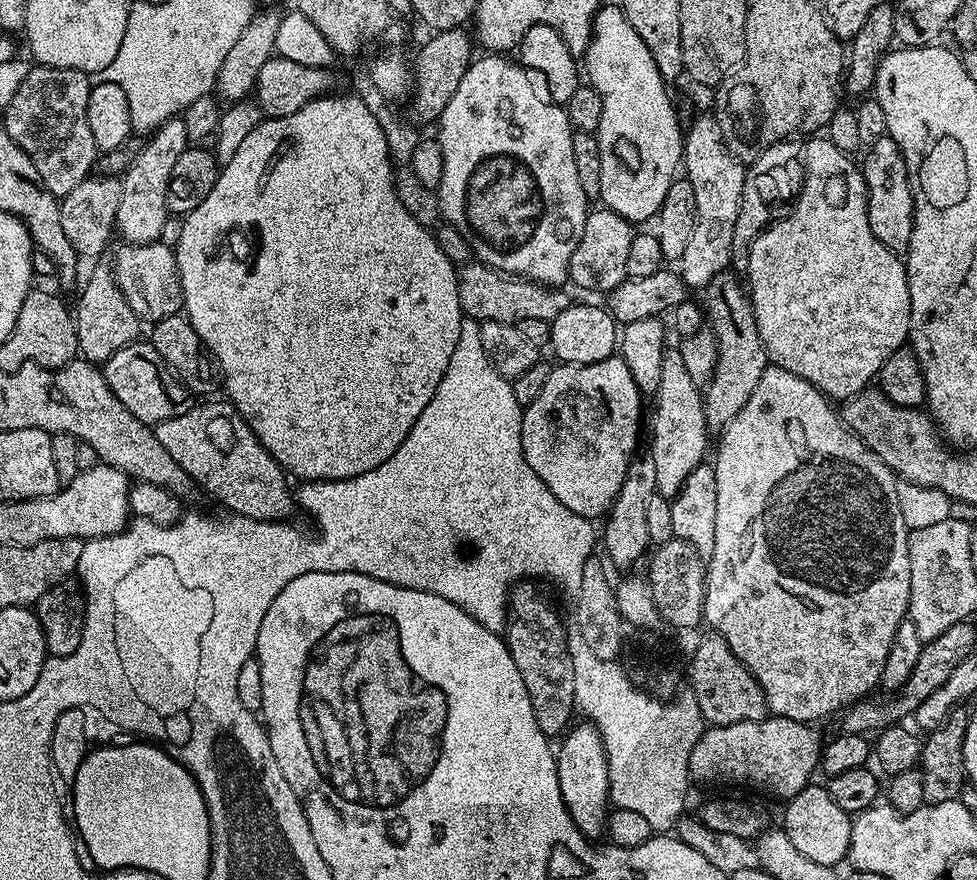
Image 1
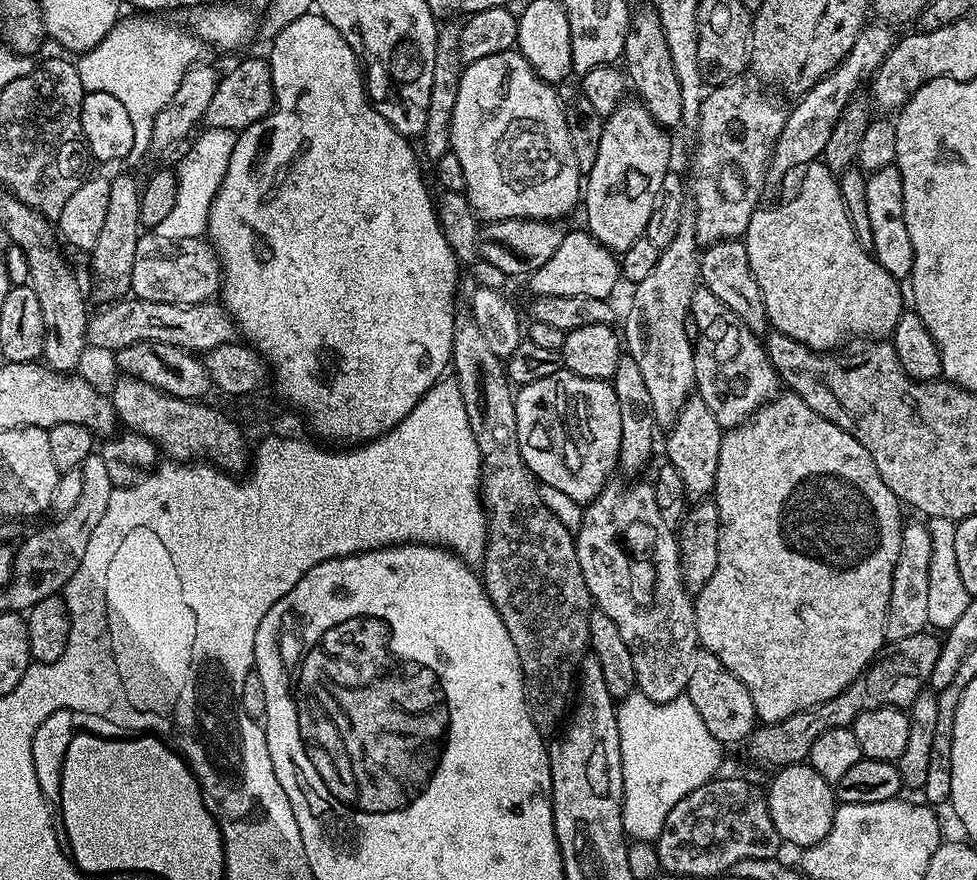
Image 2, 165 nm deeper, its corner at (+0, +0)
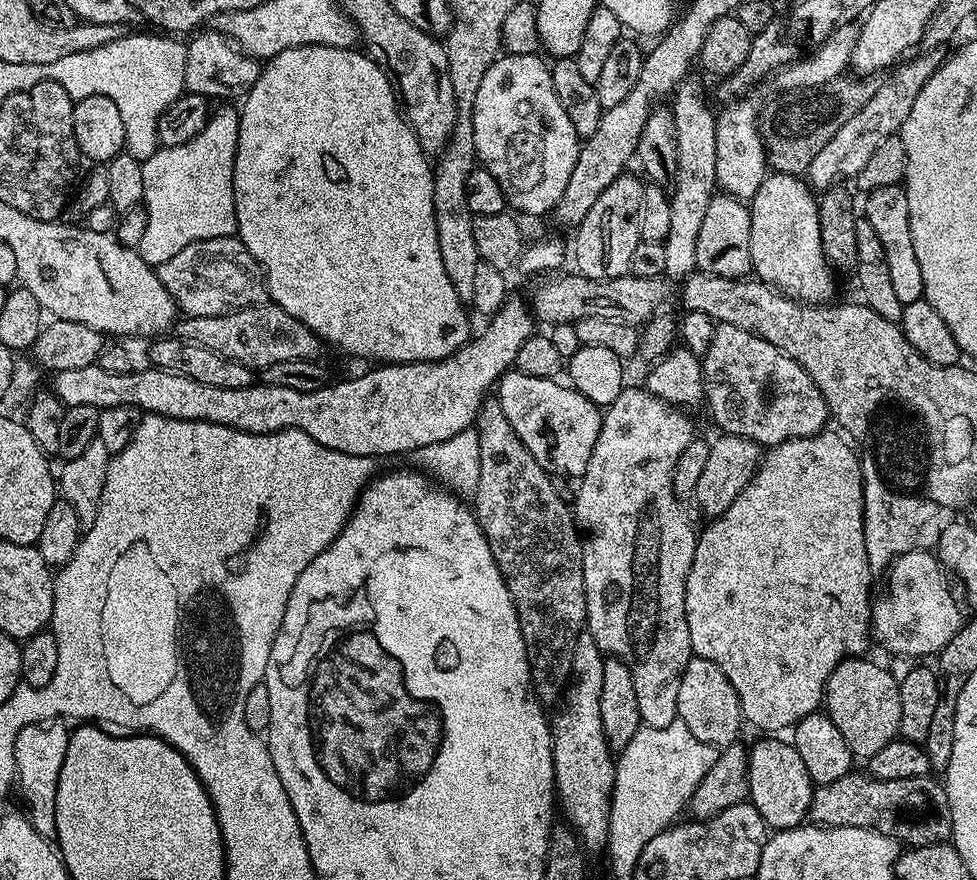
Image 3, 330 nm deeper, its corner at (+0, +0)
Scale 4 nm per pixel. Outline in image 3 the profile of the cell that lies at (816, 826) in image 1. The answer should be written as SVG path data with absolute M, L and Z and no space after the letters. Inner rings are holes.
M760 738L756 745L751 745L748 748L748 800L758 810L758 814L762 814L764 823L768 825L769 829L779 830L782 828L798 828L801 824L809 819L808 811L810 810L810 802L812 801L812 793L814 785L810 774L806 774L806 765L802 763L802 757L798 755L798 750L787 739L784 738Z

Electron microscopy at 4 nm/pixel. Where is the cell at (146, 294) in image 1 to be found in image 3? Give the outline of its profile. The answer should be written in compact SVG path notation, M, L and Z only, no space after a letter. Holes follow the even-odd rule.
M236 236L194 242L180 248L178 254L166 258L166 262L155 265L155 270L184 316L226 314L239 308L252 308L269 299L264 269Z

